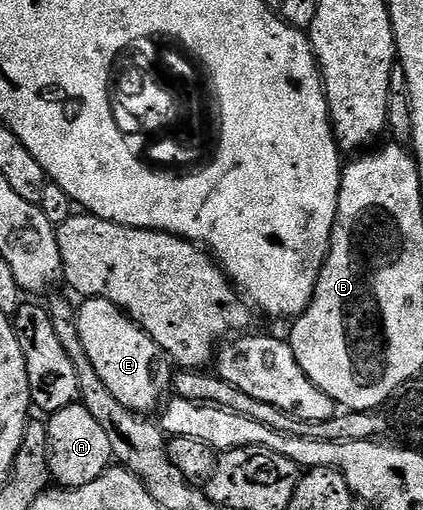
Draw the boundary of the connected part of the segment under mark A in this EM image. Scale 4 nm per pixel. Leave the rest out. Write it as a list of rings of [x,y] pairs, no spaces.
[[[81,403],[65,407],[61,411],[50,414],[46,418],[49,435],[49,467],[51,480],[60,489],[76,489],[85,487],[85,483],[93,483],[105,470],[112,468],[113,458],[109,447],[109,435],[105,435],[105,427],[89,415],[89,411]]]

